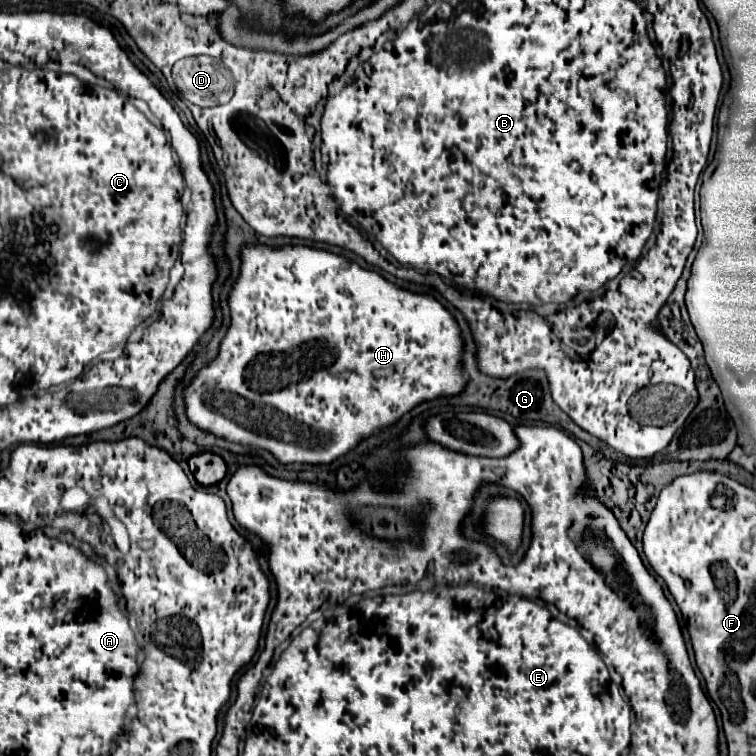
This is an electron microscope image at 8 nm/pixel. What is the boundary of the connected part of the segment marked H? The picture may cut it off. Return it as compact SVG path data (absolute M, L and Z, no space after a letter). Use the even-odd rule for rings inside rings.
M244 244L240 248L240 276L232 284L232 292L228 296L228 308L230 308L230 326L226 330L226 336L220 342L218 356L210 364L200 368L196 372L196 376L190 380L190 384L184 388L186 418L196 428L214 434L216 438L224 438L234 444L252 446L256 450L266 450L284 466L288 466L288 464L312 464L312 466L332 464L334 460L346 456L350 450L354 450L360 442L364 442L372 434L382 432L384 428L396 424L406 412L410 412L418 404L436 400L436 398L444 398L444 396L446 398L458 396L468 386L468 374L462 366L462 352L464 352L462 330L444 304L440 304L434 296L404 290L404 288L388 282L378 272L366 270L366 268L358 266L356 262L352 262L344 256L332 254L328 250L310 248L310 246Z

